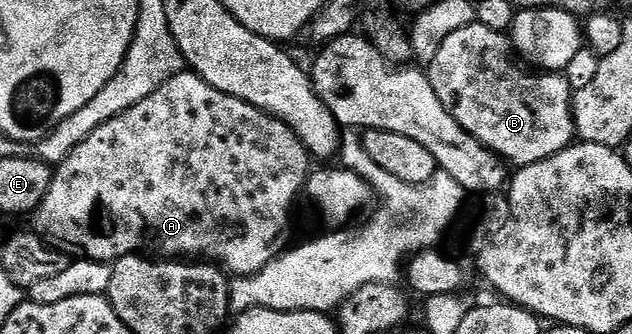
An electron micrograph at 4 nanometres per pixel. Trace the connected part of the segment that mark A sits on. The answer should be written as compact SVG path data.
M186 69L181 75L172 77L163 87L156 89L152 97L140 101L140 105L100 125L96 133L89 135L64 162L57 164L49 191L32 212L33 230L55 244L65 245L67 248L79 247L85 258L96 259L99 263L113 264L126 255L145 252L145 247L155 247L158 250L155 252L166 257L201 257L215 265L221 265L231 276L249 277L264 270L291 246L290 210L297 199L299 202L306 185L306 176L311 170L312 156L289 125L272 117L267 111L256 109L248 101L238 99L235 95L220 93L220 89L208 85L208 81Z

